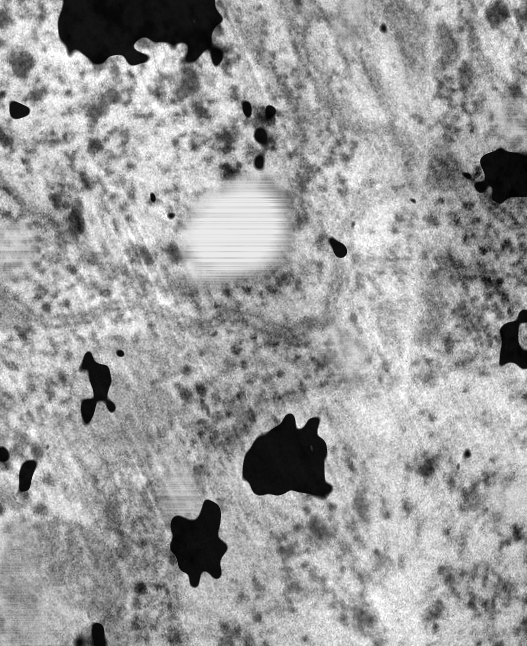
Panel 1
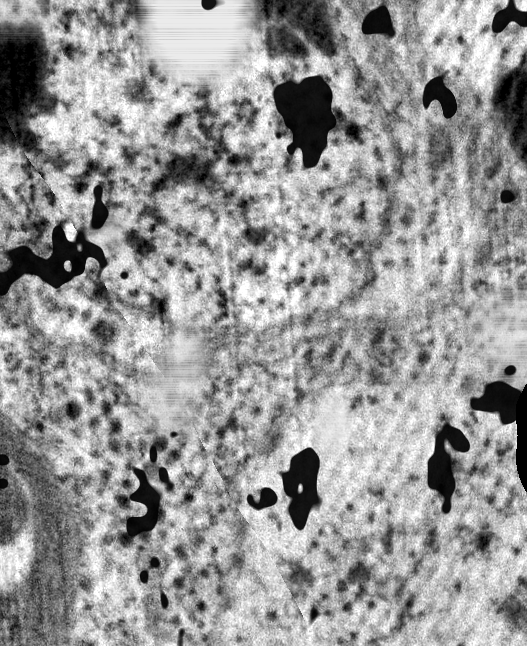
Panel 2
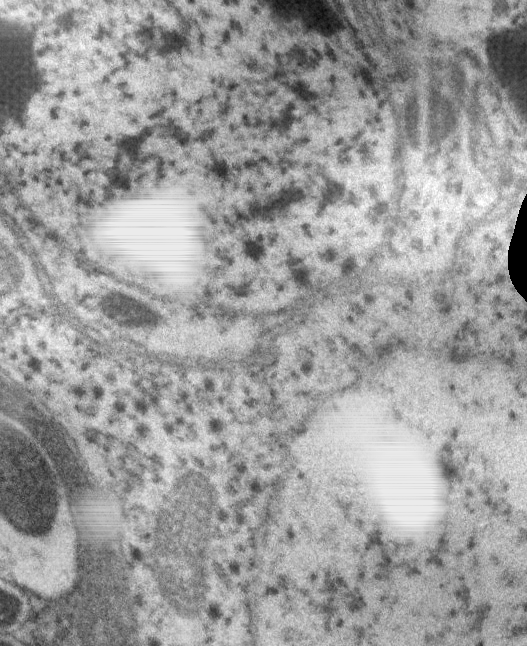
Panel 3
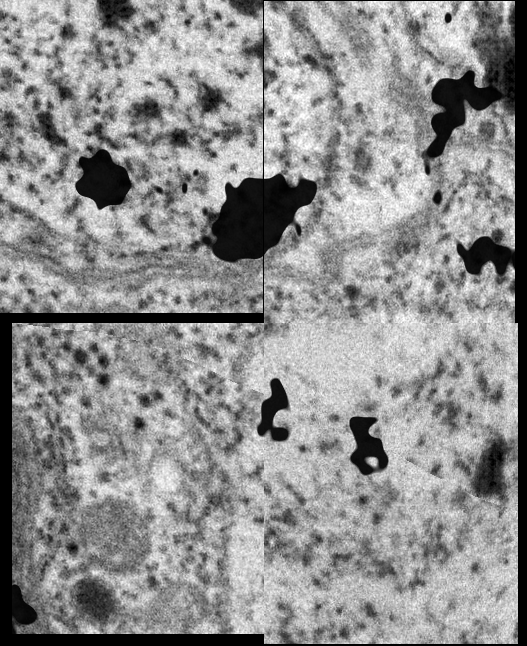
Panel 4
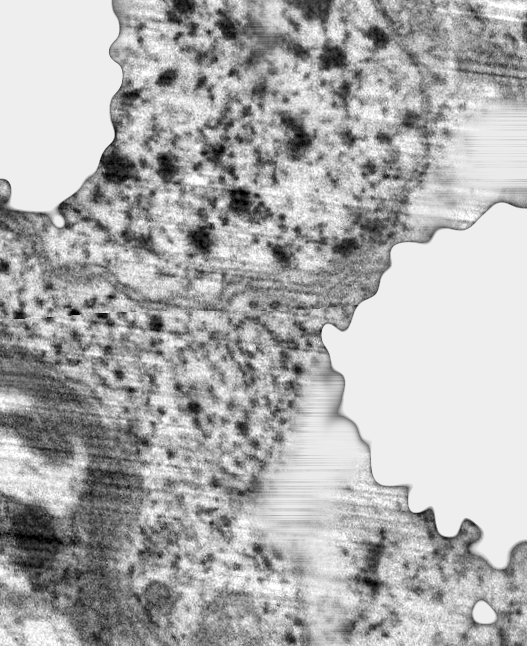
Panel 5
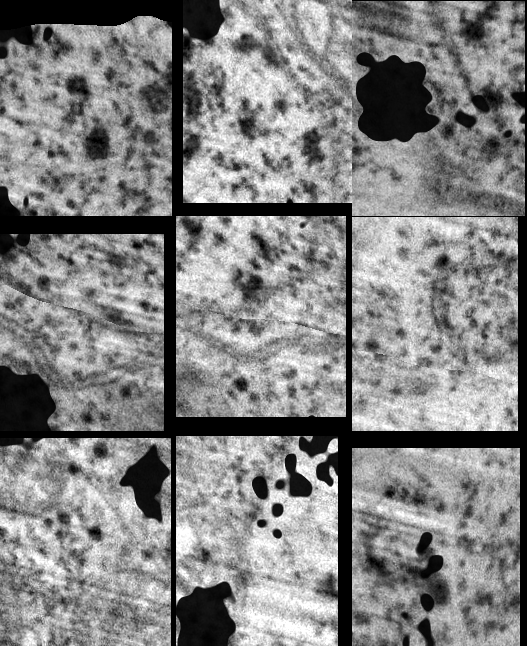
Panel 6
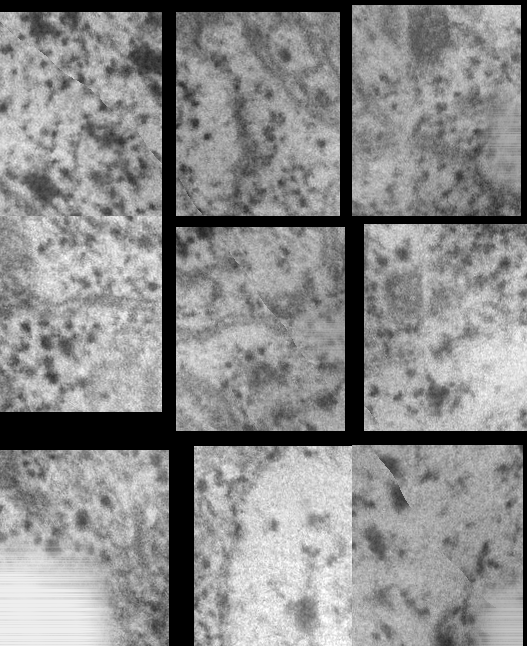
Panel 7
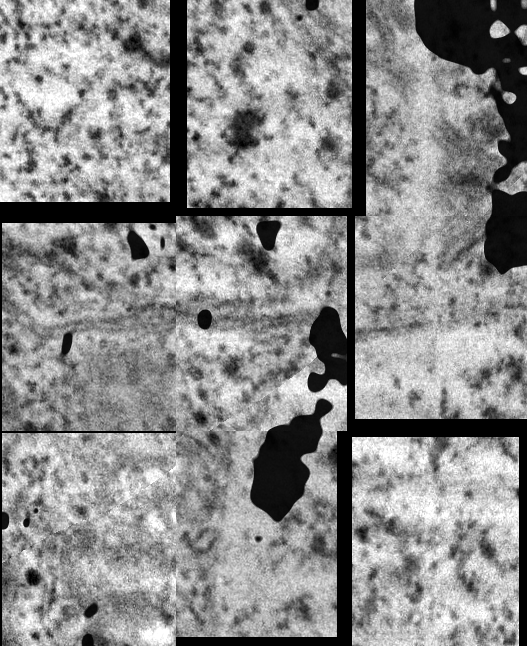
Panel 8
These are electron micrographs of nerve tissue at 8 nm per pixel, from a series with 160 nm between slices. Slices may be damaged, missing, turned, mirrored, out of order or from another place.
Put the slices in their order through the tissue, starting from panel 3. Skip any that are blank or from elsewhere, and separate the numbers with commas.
3, 2, 5, 4, 8, 6, 1, 7

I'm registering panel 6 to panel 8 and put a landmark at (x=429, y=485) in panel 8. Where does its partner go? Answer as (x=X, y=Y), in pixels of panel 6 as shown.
(x=460, y=541)

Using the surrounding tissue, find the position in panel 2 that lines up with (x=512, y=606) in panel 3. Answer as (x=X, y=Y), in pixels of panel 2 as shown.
(x=478, y=641)

